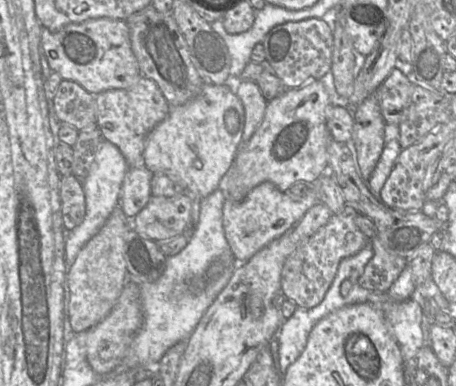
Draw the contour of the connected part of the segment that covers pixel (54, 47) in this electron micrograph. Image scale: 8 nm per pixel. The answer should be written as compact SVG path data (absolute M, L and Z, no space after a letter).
M98 18L68 24L58 32L42 27L41 47L51 69L63 79L79 83L97 95L110 89L126 89L143 76L132 50L130 30L125 20Z

